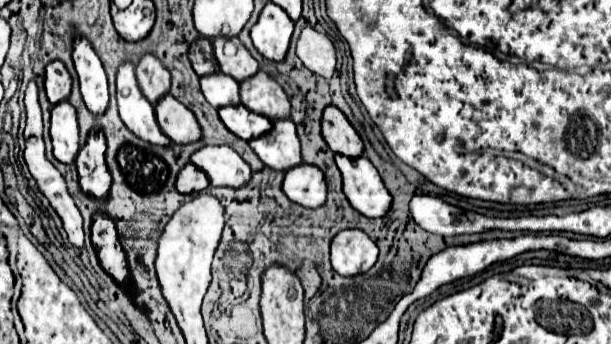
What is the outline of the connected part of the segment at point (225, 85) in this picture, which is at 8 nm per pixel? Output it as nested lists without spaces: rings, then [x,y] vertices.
[[[216,71],[212,75],[202,77],[200,87],[202,87],[202,93],[204,93],[206,101],[216,109],[240,103],[240,95],[238,95],[240,85],[238,85],[238,81],[228,77],[222,71]]]

